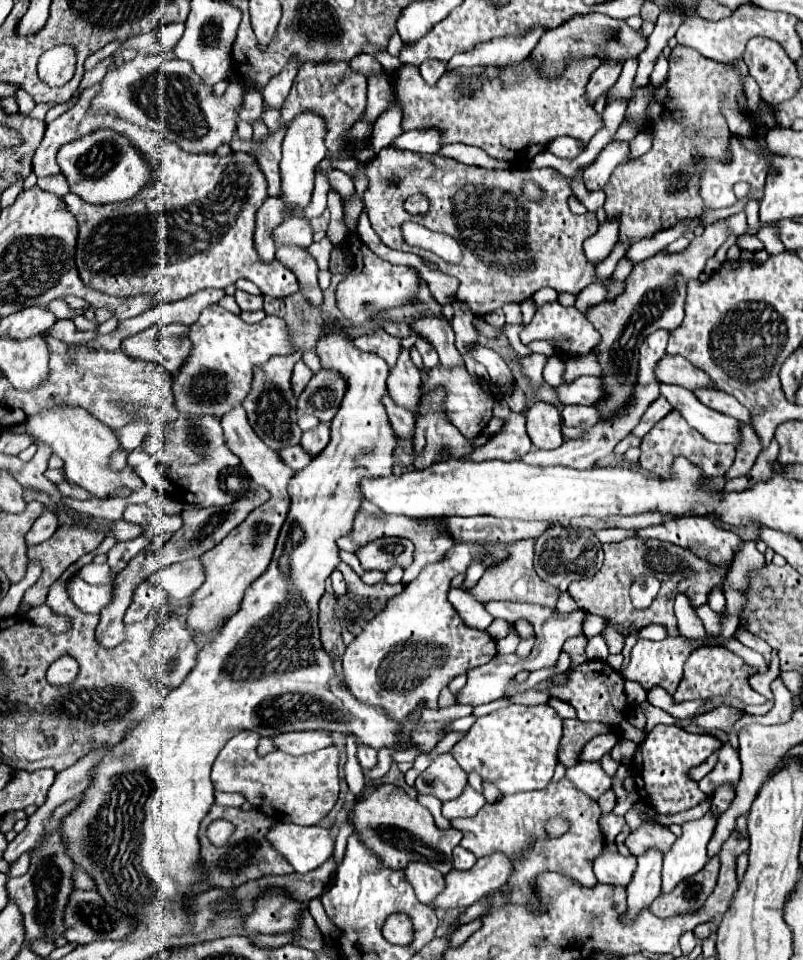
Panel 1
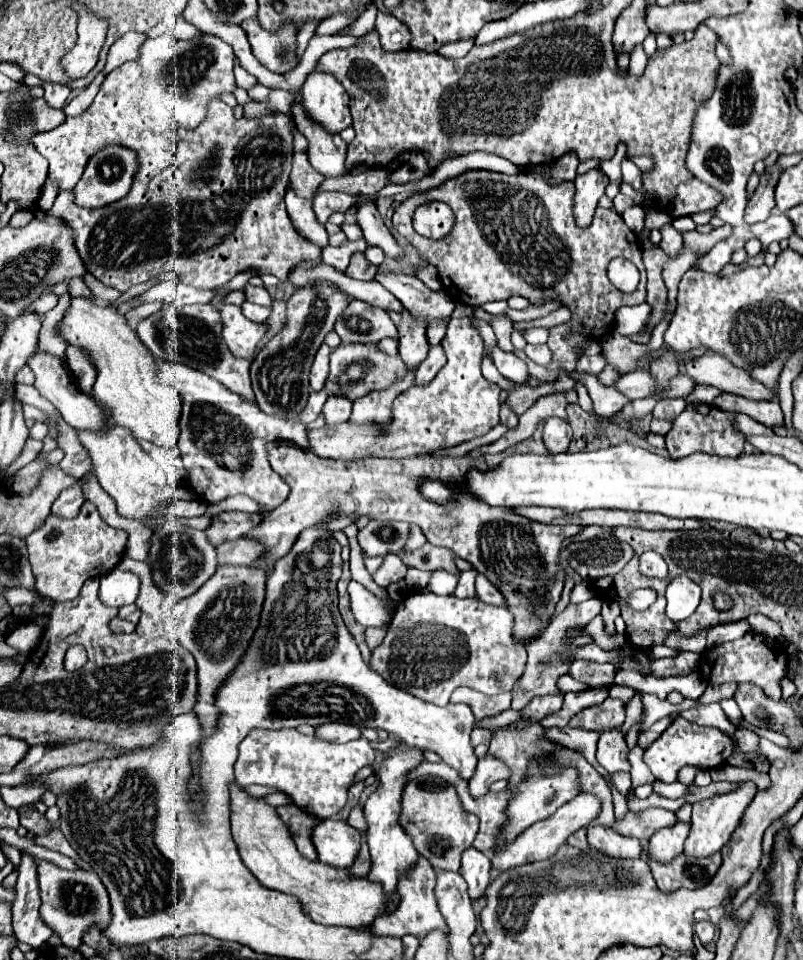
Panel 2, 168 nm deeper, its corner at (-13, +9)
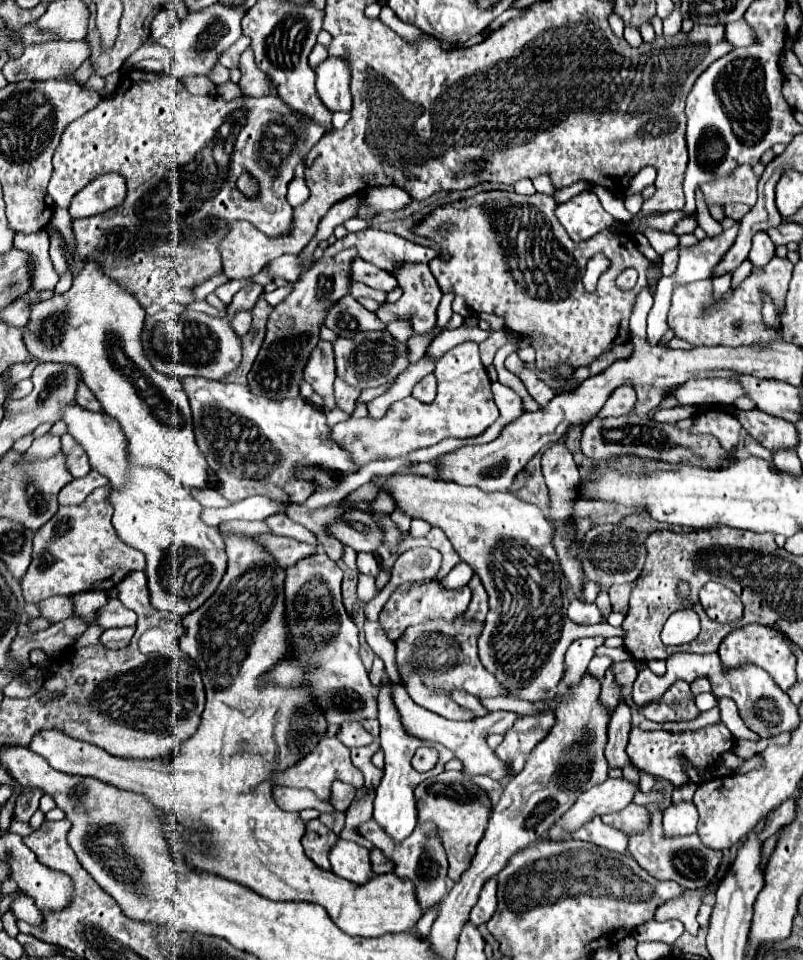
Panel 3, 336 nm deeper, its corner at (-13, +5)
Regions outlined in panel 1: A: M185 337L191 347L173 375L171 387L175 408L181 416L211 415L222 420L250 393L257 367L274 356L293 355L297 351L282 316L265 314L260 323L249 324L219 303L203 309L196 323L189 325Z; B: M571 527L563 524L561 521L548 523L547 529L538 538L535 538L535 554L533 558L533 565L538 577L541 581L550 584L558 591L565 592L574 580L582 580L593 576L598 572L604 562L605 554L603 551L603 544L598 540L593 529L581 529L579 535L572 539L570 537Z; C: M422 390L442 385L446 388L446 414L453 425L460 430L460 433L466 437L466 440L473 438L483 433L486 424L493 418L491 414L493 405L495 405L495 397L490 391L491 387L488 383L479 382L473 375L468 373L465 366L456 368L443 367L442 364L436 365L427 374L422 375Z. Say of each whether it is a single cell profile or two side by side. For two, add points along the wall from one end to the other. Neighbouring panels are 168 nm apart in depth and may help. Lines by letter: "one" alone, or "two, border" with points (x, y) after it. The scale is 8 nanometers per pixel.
A: one
B: one
C: one

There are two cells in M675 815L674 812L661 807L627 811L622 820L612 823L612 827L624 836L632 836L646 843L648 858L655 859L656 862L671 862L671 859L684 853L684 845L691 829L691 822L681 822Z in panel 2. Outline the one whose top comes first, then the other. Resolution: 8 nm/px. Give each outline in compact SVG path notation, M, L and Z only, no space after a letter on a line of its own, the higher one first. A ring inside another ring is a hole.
M651 807L645 810L627 811L622 820L612 823L613 830L624 836L632 836L647 843L655 832L672 826L678 821L674 812L665 808Z
M678 820L672 826L666 826L655 832L646 843L648 858L655 859L656 862L671 862L671 859L684 853L690 829L691 822Z

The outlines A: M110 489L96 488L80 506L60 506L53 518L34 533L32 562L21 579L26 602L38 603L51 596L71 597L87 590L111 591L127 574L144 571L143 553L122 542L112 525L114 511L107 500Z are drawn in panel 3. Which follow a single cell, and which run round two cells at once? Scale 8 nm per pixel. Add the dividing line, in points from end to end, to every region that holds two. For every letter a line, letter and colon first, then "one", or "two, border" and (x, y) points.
A: one

